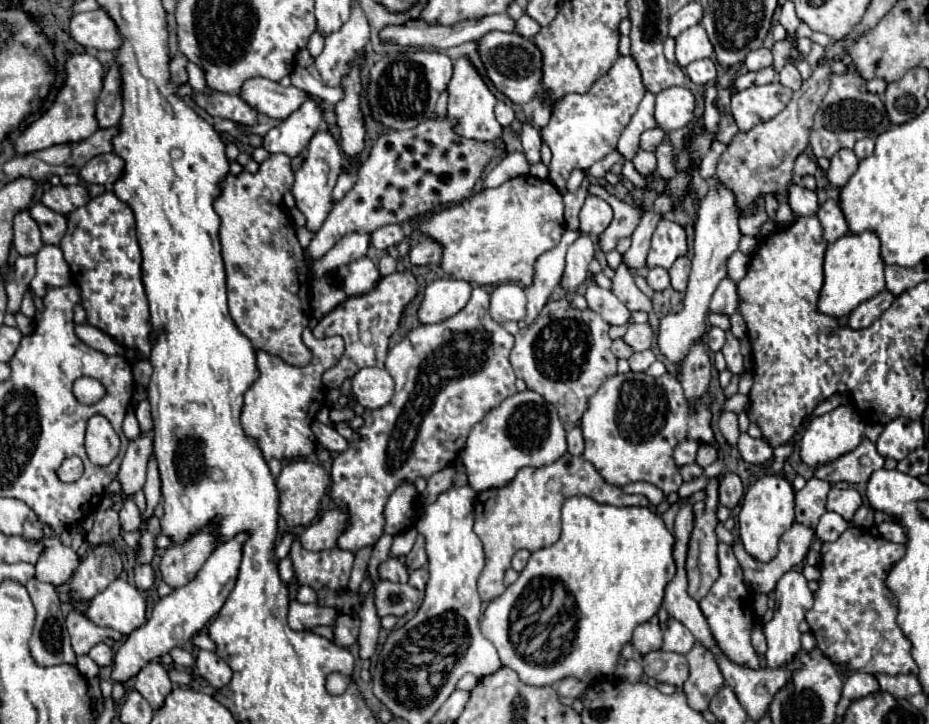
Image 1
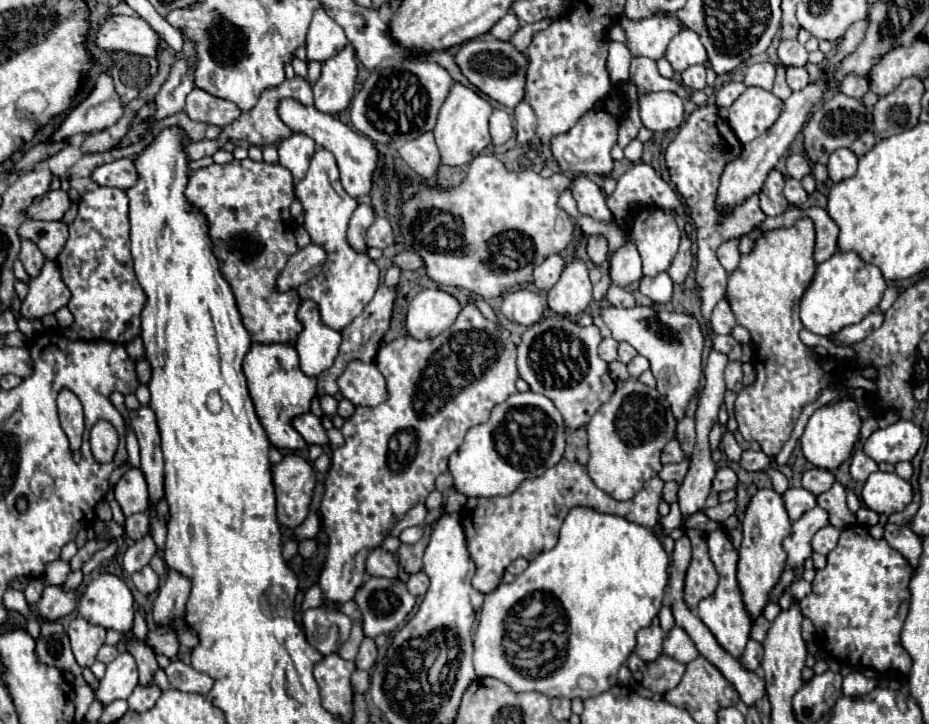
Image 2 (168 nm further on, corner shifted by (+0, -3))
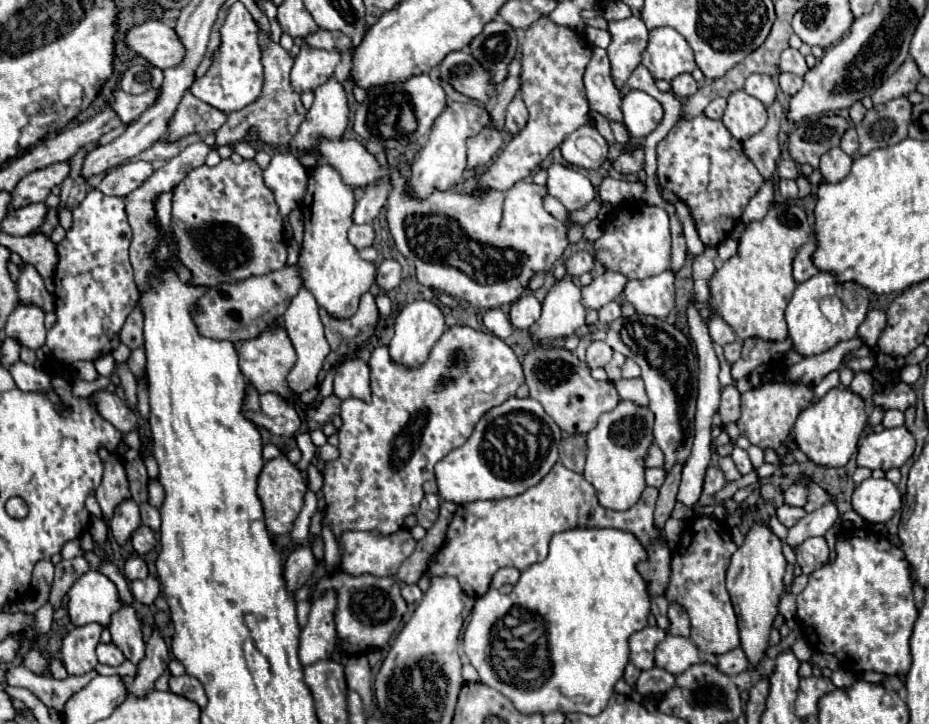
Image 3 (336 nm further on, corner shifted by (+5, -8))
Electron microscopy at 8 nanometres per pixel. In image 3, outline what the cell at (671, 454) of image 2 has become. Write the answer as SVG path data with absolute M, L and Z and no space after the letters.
M658 445L650 447L650 453L646 455L646 467L664 467L664 453Z

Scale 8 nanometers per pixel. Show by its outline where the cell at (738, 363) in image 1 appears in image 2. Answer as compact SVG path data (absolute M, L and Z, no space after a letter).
M729 362L727 370L725 370L725 384L727 390L739 394L743 390L743 370L741 370L741 362Z

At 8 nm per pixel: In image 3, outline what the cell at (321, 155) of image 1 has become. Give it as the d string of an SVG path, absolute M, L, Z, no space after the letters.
M320 161L308 171L308 185L302 199L304 241L298 265L302 269L304 287L314 295L316 303L334 319L350 319L358 311L360 297L370 291L376 281L376 267L358 255L358 249L348 241L348 227L352 225L354 193L344 185L338 171Z

